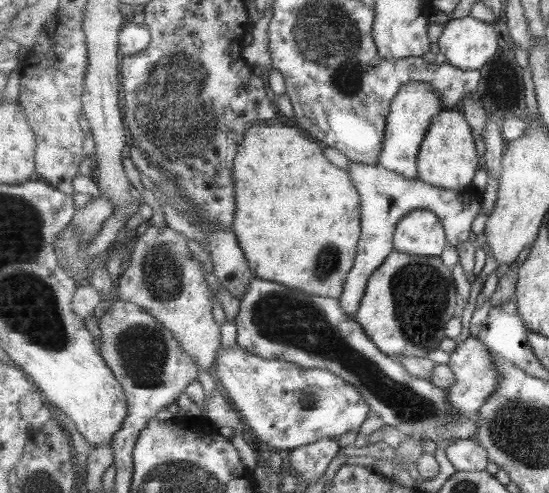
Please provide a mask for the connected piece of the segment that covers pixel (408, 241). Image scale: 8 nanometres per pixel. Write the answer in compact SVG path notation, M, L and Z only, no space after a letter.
M427 209L407 214L394 235L394 249L411 255L440 258L448 244L442 219Z

